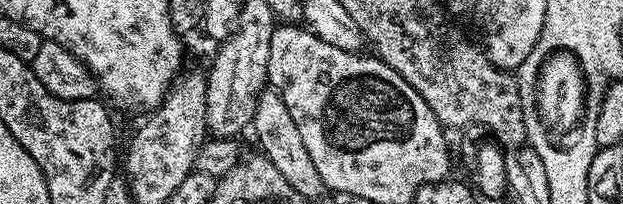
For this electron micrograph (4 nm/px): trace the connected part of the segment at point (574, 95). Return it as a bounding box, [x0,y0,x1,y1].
[532,45,592,150]

